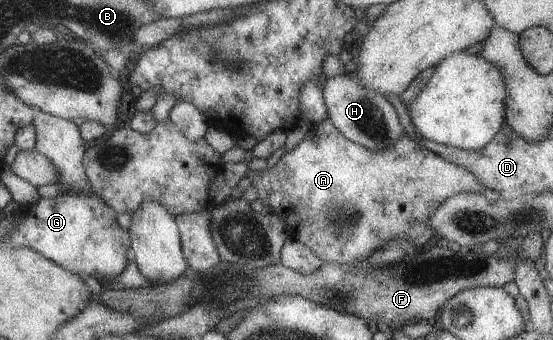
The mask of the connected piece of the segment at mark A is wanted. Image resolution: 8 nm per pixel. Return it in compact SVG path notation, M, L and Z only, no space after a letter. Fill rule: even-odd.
M328 118L310 124L302 141L284 153L276 166L258 172L247 169L244 176L251 180L250 187L268 213L284 222L288 234L314 252L323 263L332 265L360 264L394 238L410 240L414 246L420 246L434 235L428 220L438 204L458 192L478 193L484 189L468 170L444 161L408 136L400 136L396 144L384 152L374 152L344 139Z

